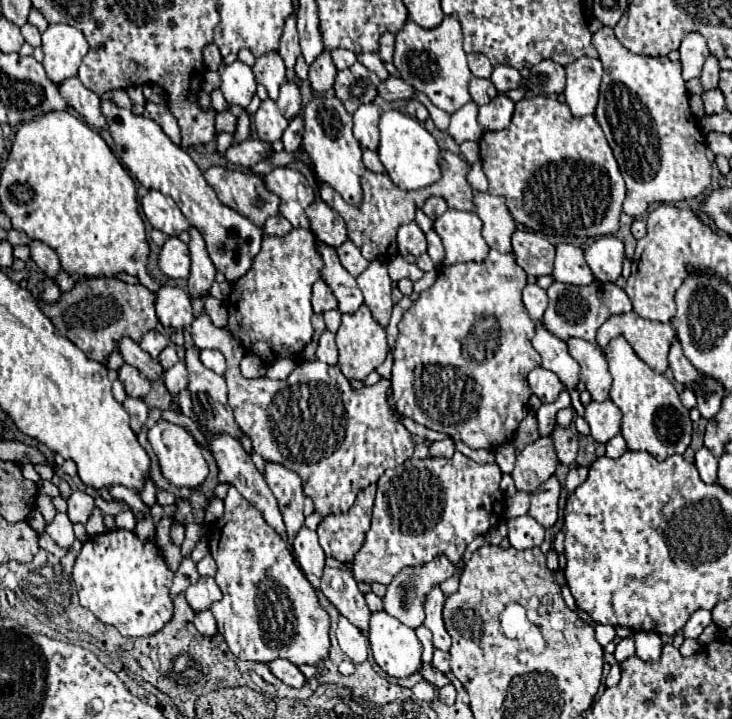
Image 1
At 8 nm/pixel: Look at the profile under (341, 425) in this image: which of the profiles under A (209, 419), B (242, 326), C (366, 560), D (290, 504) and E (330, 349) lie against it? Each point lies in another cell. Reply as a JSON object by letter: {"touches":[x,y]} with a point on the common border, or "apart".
{"A":{"touches":[234,416]},"B":{"touches":[235,337]},"C":{"touches":[393,468]},"D":{"touches":[292,471]},"E":{"touches":[325,362]}}

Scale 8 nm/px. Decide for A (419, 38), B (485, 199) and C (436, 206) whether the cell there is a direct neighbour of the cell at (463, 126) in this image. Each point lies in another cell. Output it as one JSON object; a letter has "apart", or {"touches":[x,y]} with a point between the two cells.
{"A":{"touches":[461,106]},"B":"apart","C":"apart"}

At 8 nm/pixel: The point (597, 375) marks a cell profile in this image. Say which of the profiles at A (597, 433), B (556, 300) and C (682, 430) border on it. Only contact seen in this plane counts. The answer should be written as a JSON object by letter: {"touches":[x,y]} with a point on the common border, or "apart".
{"A":{"touches":[600,401]},"B":{"touches":[580,338]},"C":{"touches":[610,375]}}

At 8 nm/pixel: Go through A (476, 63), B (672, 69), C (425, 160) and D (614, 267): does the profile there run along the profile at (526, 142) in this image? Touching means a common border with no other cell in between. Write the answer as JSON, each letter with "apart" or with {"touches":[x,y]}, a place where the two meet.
{"A":"apart","B":{"touches":[614,157]},"C":"apart","D":{"touches":[605,234]}}

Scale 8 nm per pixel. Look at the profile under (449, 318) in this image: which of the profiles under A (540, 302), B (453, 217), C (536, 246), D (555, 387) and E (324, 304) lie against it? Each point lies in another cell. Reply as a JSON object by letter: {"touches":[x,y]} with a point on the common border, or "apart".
{"A":{"touches":[524,306]},"B":{"touches":[468,261]},"C":{"touches":[518,264]},"D":{"touches":[527,379]},"E":"apart"}

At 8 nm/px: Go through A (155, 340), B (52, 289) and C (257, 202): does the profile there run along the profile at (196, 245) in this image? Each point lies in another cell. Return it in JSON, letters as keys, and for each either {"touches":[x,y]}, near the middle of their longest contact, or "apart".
{"A":"apart","B":"apart","C":"apart"}

